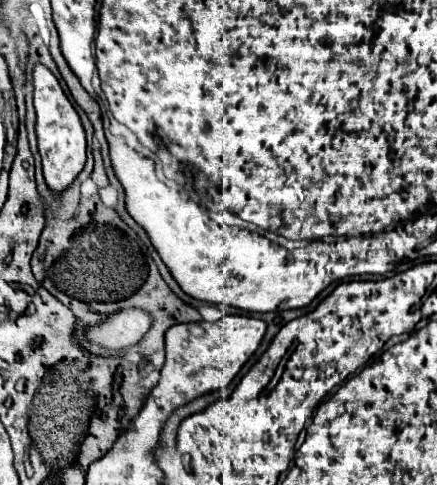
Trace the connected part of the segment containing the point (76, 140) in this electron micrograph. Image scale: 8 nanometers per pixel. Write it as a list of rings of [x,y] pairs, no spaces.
[[[44,71],[42,75],[32,75],[34,85],[34,109],[36,109],[36,137],[38,153],[42,157],[42,171],[50,191],[64,191],[72,185],[86,163],[86,139],[84,127],[72,103],[64,95],[58,79]]]

